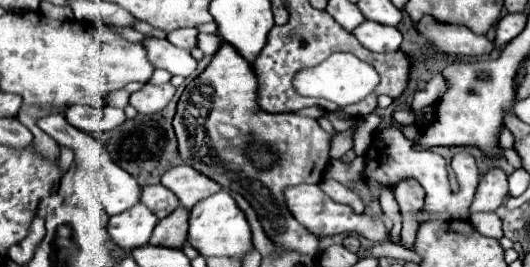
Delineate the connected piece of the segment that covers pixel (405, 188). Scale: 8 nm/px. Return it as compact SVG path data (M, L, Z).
M402 181L394 187L394 195L400 205L402 219L404 219L400 245L412 251L416 229L418 229L418 219L420 219L420 209L424 205L424 189L418 181Z

